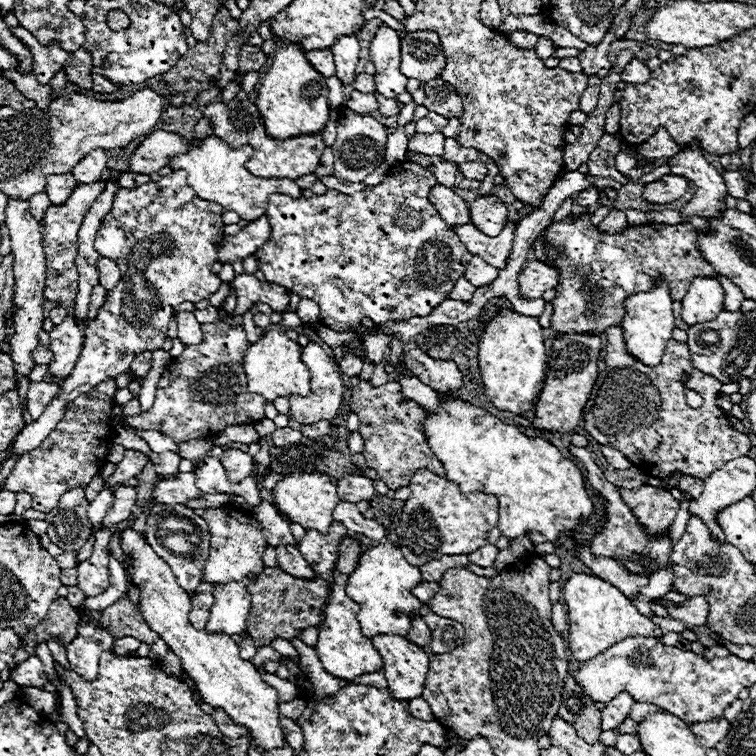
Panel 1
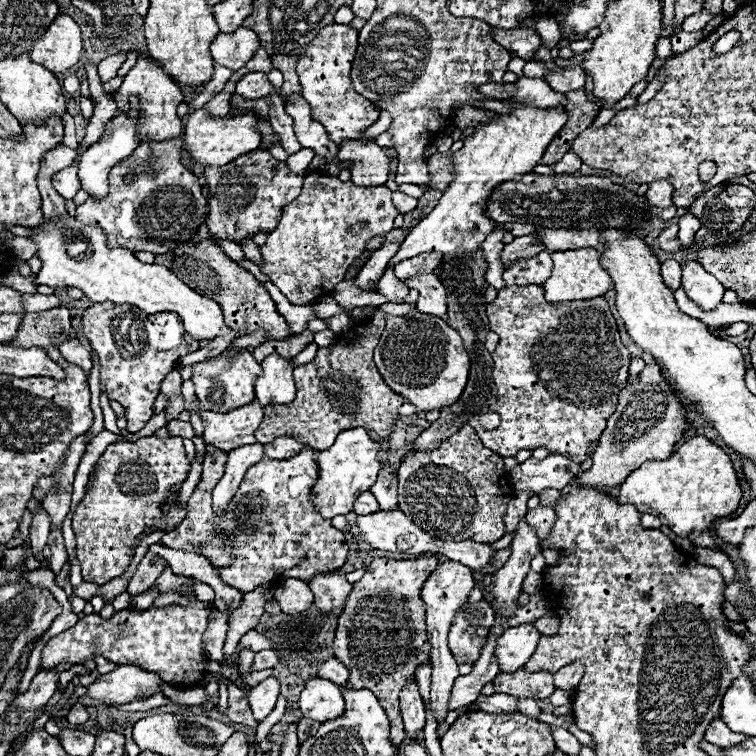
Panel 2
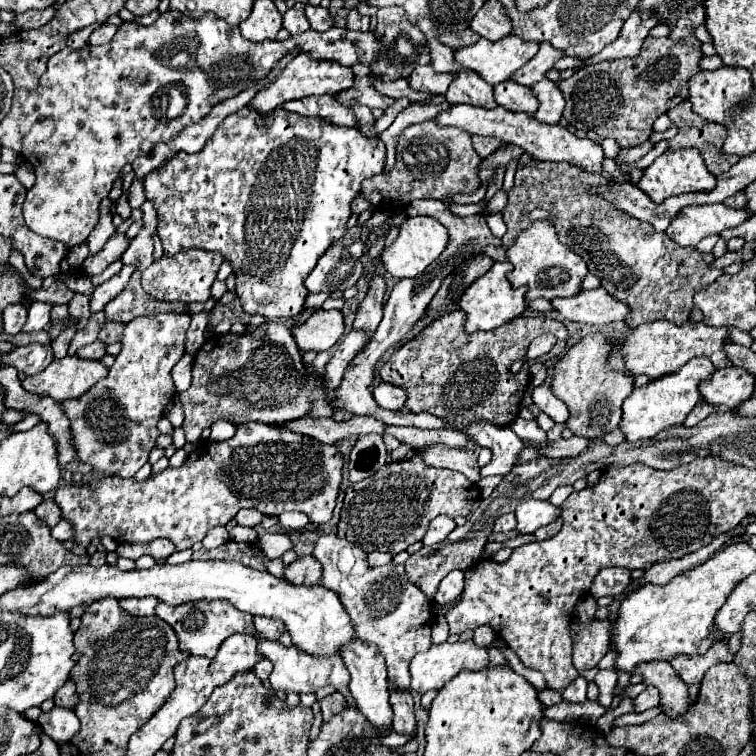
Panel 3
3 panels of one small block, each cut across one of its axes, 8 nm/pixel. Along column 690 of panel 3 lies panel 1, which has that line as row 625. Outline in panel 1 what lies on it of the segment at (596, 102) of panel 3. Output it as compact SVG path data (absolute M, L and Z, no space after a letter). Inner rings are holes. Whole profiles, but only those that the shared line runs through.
M58 598L52 602L52 608L44 616L44 620L34 626L36 642L48 640L50 636L60 636L64 640L64 646L68 646L76 636L78 622L80 622L78 610L72 608L66 598Z

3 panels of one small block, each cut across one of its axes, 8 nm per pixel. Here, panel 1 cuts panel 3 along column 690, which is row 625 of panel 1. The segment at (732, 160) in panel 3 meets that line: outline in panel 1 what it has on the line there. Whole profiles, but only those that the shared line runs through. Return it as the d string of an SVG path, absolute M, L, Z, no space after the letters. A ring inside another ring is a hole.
M126 594L102 612L102 620L104 620L104 626L110 628L112 636L116 636L116 638L133 636L139 641L151 645L160 639L160 636L147 624L144 624L144 618L140 612L142 612L140 606L132 604Z

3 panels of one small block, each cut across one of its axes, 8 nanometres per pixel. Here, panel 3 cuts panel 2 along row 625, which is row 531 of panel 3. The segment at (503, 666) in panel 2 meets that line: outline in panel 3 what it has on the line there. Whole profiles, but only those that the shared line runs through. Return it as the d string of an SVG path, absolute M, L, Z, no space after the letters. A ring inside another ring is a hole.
M526 500L516 508L516 530L524 534L534 534L538 528L552 524L560 518L562 508L554 506L550 500Z

